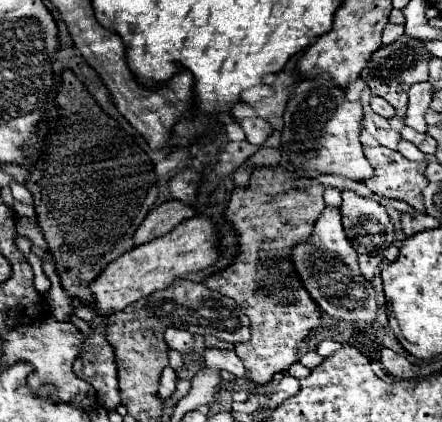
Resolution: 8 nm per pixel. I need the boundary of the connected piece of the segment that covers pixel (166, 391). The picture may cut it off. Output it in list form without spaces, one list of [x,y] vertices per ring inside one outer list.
[[[165,367],[163,373],[161,373],[161,385],[159,385],[159,397],[165,401],[165,399],[171,399],[173,393],[177,389],[177,373],[171,369],[171,367]]]

